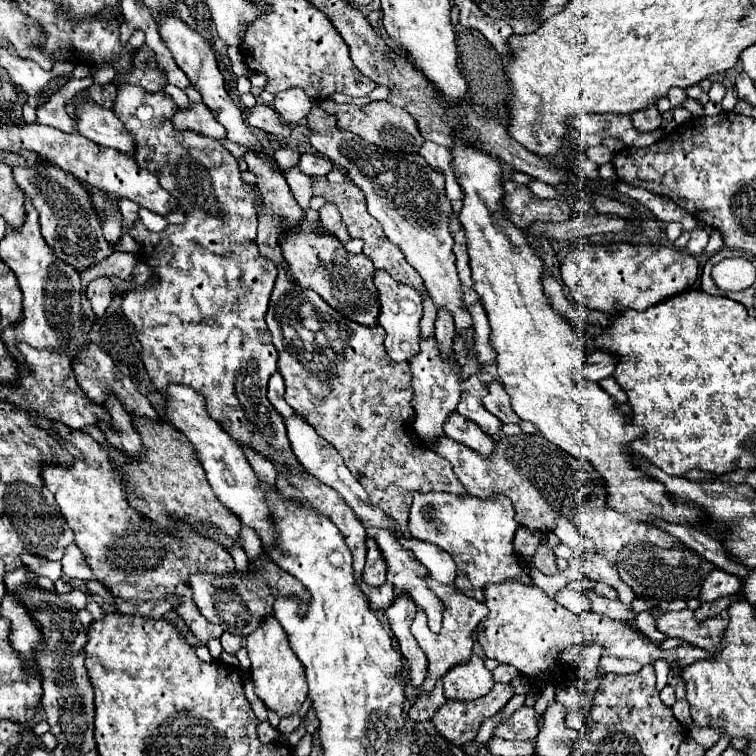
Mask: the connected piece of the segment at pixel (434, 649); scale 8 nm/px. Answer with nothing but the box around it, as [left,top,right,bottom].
[412,575,488,679]

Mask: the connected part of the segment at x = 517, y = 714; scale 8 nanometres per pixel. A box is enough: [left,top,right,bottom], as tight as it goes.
[494,705,538,743]

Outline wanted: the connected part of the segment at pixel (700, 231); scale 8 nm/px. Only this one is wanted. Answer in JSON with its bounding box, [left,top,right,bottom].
[686,225,708,255]

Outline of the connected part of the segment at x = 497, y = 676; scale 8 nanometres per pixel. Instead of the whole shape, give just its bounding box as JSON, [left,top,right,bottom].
[492,663,518,683]

